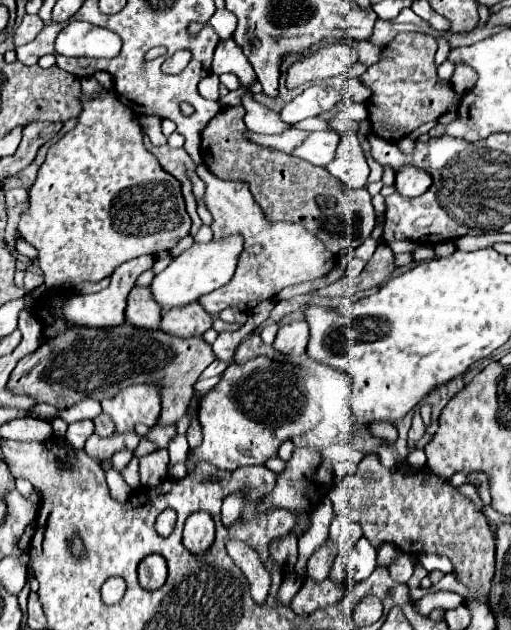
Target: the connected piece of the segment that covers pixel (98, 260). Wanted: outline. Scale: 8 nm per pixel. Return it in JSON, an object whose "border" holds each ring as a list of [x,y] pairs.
{"border":[[[115,91],[97,93],[91,99],[85,99],[85,93],[81,93],[79,99],[83,109],[77,117],[77,125],[49,147],[47,159],[29,191],[29,207],[21,213],[17,227],[21,237],[39,251],[37,265],[43,271],[49,291],[73,289],[83,281],[99,283],[111,277],[119,265],[139,255],[169,251],[179,239],[189,235],[191,227],[179,181],[165,173],[155,155],[145,149],[143,131],[135,113],[119,101]]]}

